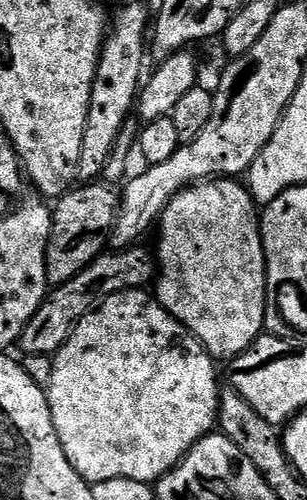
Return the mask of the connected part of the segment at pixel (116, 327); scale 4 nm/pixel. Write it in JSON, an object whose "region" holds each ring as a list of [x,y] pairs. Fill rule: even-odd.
{"region":[[[147,289],[123,290],[89,310],[88,315],[73,326],[72,335],[64,341],[62,348],[52,358],[52,375],[46,388],[58,440],[62,440],[66,460],[70,460],[74,472],[78,472],[78,476],[82,476],[89,484],[119,478],[155,484],[171,470],[175,470],[181,460],[194,448],[194,444],[198,444],[217,429],[222,386],[221,383],[216,383],[215,365],[217,366],[217,363],[202,343],[173,314],[166,312],[166,308],[162,308],[162,304],[156,301]]]}

